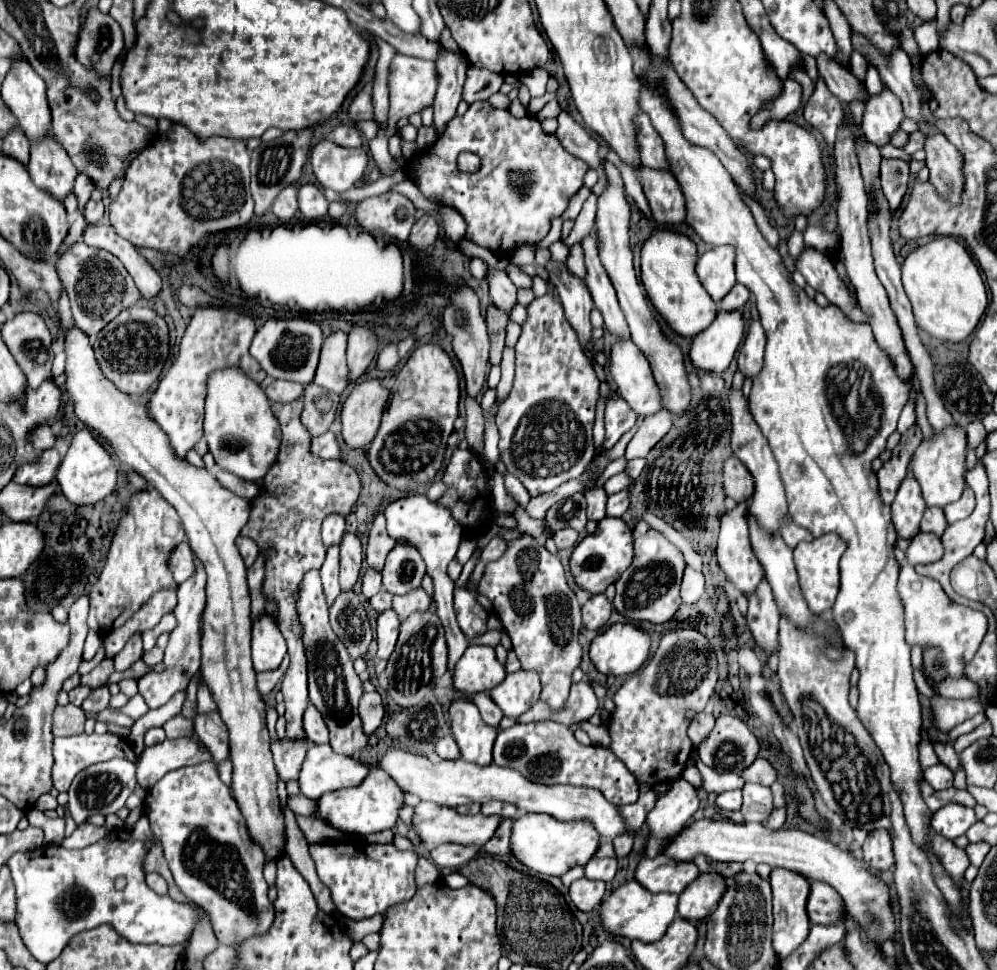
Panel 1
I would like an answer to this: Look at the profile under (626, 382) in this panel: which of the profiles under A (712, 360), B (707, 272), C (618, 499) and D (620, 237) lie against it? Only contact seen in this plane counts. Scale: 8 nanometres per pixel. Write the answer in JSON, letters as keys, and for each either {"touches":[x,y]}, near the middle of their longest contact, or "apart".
{"A":"apart","B":"apart","C":"apart","D":{"touches":[650,368]}}

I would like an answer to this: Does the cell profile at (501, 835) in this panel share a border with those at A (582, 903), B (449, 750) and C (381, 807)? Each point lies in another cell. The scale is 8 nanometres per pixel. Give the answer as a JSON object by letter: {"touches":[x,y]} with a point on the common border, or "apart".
{"A":"apart","B":"apart","C":"apart"}

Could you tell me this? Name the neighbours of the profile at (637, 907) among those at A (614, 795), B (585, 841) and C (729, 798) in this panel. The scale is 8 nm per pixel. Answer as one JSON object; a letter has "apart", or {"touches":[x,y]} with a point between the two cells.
{"A":"apart","B":"apart","C":"apart"}

